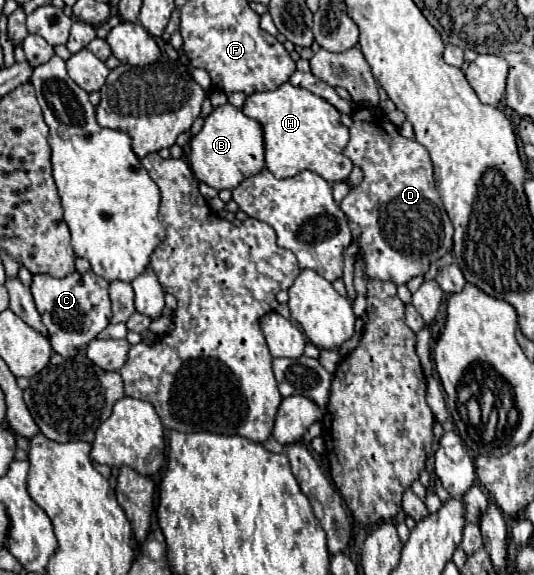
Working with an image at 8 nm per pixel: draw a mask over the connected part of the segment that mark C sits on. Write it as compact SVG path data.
M74 271L72 275L62 279L56 279L48 273L36 273L32 277L32 297L42 317L42 323L48 329L50 345L58 355L62 357L84 355L88 343L110 325L112 309L106 283L108 281L100 279L100 275L96 275L94 271L86 273Z

